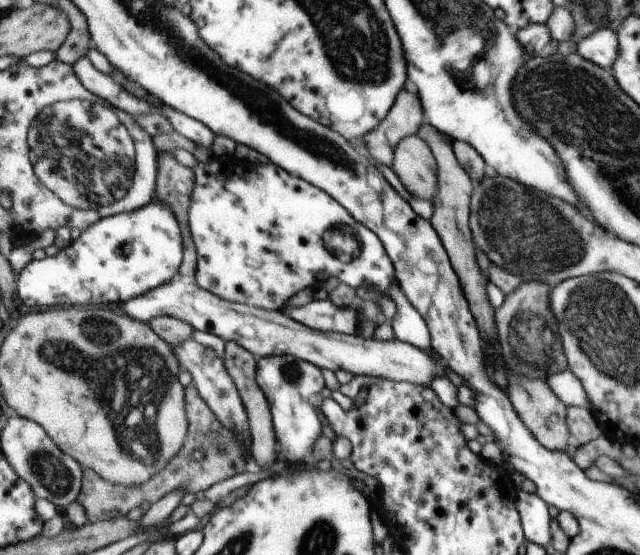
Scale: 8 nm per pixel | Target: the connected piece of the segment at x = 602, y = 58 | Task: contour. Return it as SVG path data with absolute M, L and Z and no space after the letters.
M602 26L576 45L576 53L603 69L610 70L619 56L619 39L610 27Z

